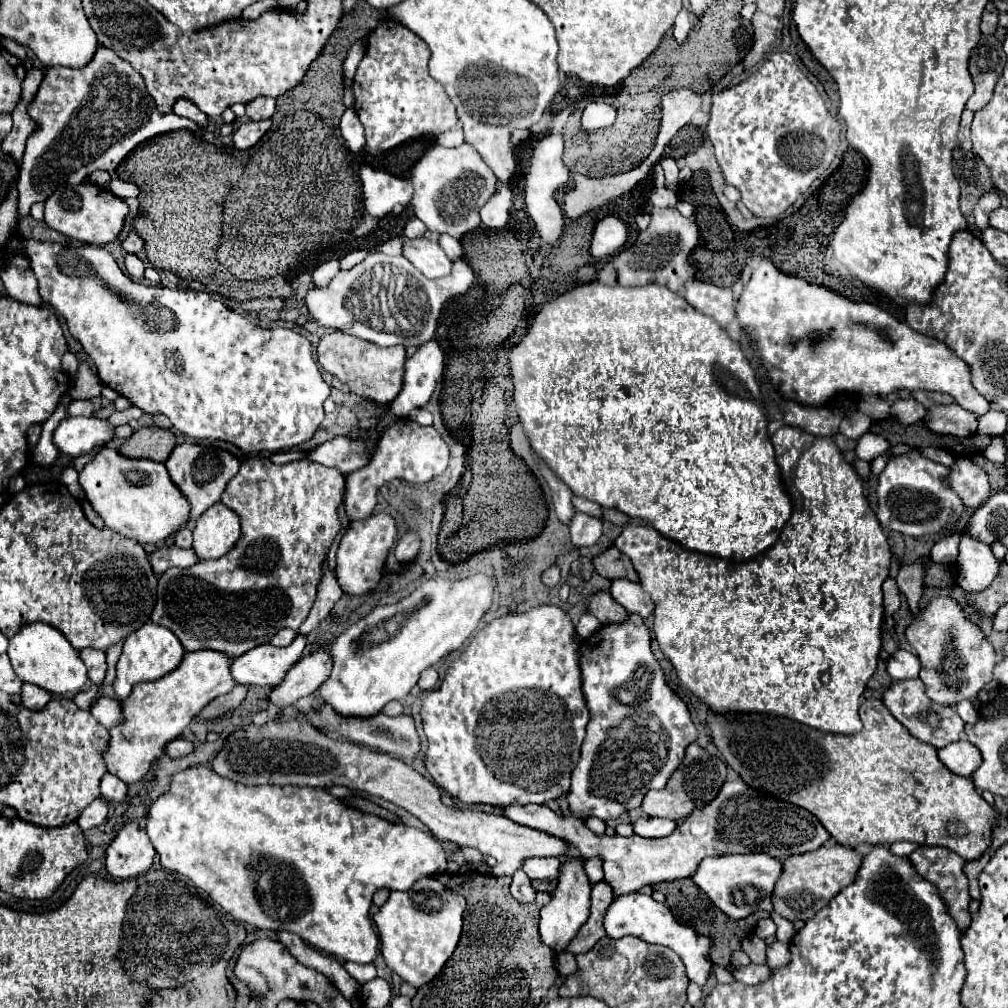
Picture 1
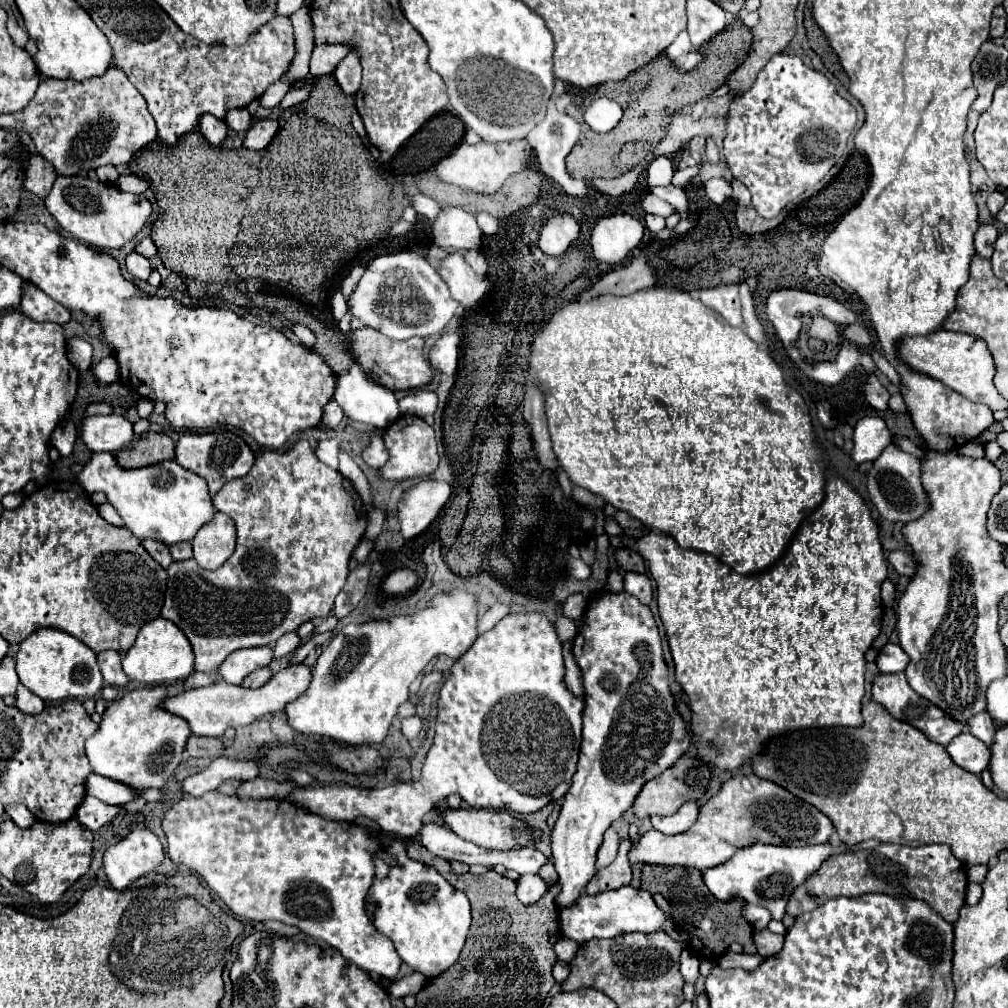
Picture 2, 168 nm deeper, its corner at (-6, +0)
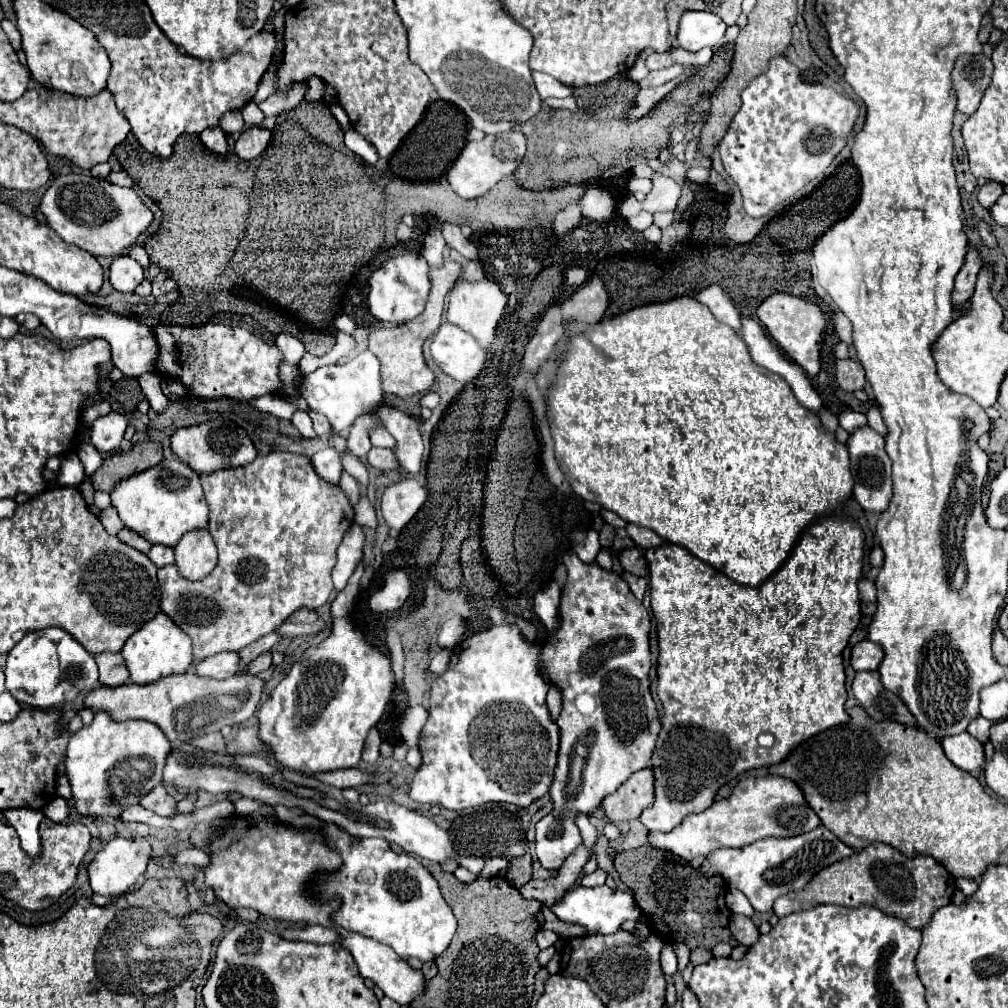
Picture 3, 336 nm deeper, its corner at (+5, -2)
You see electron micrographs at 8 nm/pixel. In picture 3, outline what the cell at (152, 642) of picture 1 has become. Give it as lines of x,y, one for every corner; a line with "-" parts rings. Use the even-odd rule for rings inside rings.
160,612
154,620
146,622
138,632
134,632
134,636
130,636
130,640
126,640
120,654
124,656
126,666
130,670
130,680
136,684
150,684
150,682
158,680
158,676
186,672
194,664
190,636
180,626
176,626
170,620
170,616
166,616
164,612

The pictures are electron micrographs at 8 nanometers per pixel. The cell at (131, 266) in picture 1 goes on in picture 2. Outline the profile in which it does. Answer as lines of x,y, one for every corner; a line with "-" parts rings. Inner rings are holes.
131,252
131,254
127,256
125,266
127,266
127,270
129,270
133,276
137,276
137,278
141,278
141,280
147,280
149,274
151,274
151,264
149,264
149,260
147,260
145,256
137,254
137,252

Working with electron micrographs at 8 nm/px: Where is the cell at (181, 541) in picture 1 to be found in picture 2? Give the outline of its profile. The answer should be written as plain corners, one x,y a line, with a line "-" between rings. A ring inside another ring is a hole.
187,540
169,546
169,550
171,550
171,556
173,556
175,560
187,560
187,558
191,558
191,554
193,554
191,542
187,542

